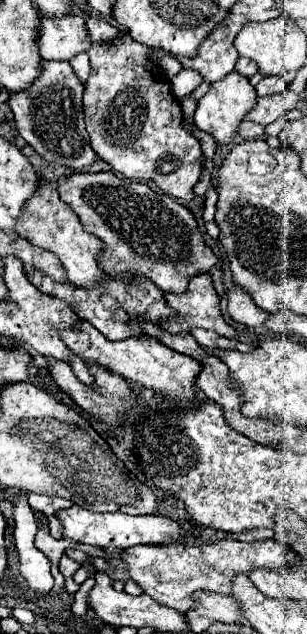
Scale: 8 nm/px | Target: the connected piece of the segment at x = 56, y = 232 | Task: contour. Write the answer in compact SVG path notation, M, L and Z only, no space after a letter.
M44 179L40 191L26 203L22 217L16 223L16 231L32 245L52 251L76 287L96 287L98 281L106 279L104 269L98 265L98 251L102 251L102 241L84 231L78 215L74 215L74 211L70 211L70 207L58 199L58 191L50 185L50 181Z

